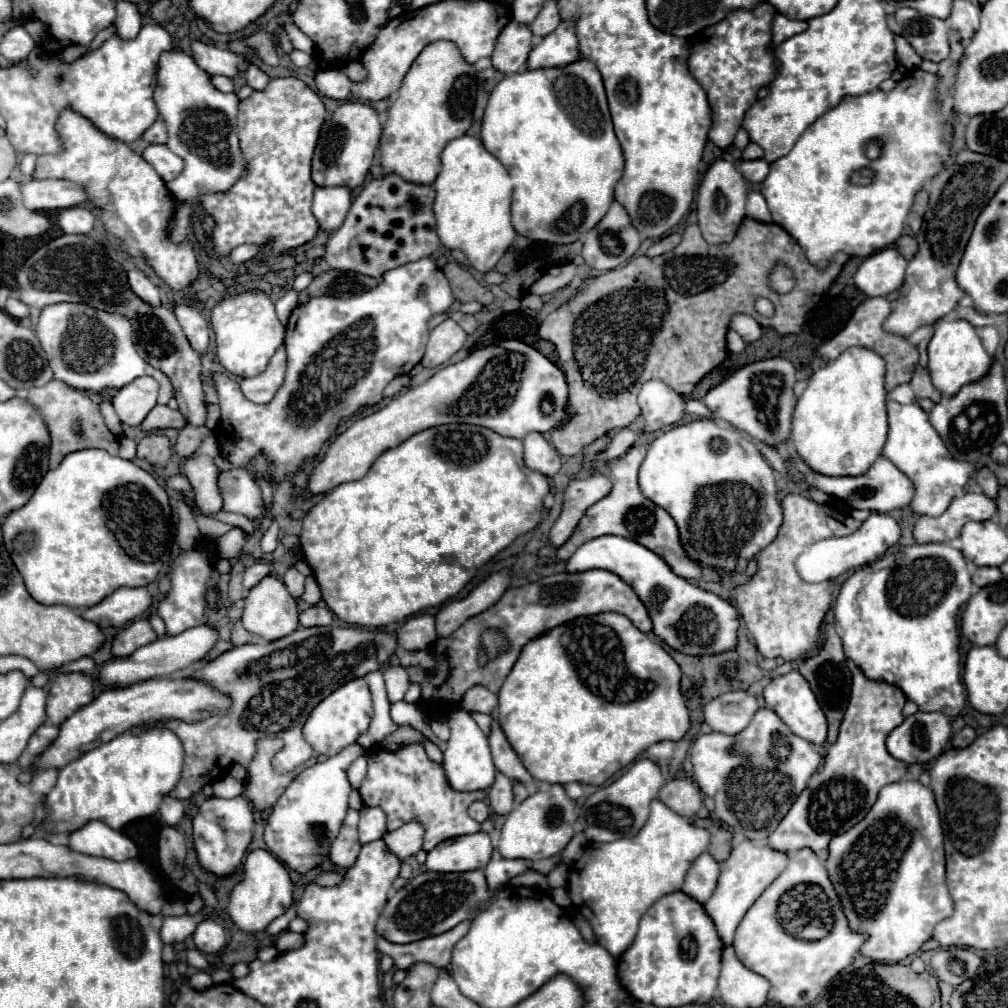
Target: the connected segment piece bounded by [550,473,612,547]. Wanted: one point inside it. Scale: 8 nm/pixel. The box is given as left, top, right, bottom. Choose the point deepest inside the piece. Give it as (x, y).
(579, 496)

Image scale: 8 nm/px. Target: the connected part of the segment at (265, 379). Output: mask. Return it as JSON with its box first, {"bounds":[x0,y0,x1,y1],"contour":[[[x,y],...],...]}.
{"bounds":[240,347,286,405],"contour":[[[280,347],[280,351],[276,351],[276,355],[270,359],[264,375],[256,375],[256,379],[242,379],[240,389],[248,401],[266,405],[274,399],[276,391],[282,387],[284,373],[286,373],[286,353],[284,347]]]}

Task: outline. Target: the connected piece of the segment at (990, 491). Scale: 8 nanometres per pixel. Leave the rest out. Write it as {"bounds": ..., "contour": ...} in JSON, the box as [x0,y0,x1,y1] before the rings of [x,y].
{"bounds":[976,467,998,497],"contour":[[[982,467],[980,471],[978,471],[978,475],[976,475],[976,481],[978,481],[978,485],[982,487],[982,491],[984,491],[984,495],[988,495],[988,497],[996,497],[998,495],[998,479],[996,479],[996,475],[988,469],[988,467]]]}

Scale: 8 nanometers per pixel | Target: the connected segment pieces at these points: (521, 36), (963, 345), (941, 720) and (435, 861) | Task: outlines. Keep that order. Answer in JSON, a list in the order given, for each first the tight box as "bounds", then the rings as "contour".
[{"bounds":[492,21,532,75],"contour":[[[510,21],[508,27],[500,33],[496,49],[492,53],[492,65],[500,73],[512,75],[524,69],[528,53],[532,49],[532,31],[516,21]]]},{"bounds":[928,319,992,397],"contour":[[[940,319],[936,323],[934,337],[928,345],[928,357],[930,357],[928,371],[930,371],[932,385],[946,397],[954,397],[960,391],[960,387],[980,381],[990,373],[992,367],[992,357],[984,351],[976,327],[962,319],[960,321]]]},{"bounds":[886,711,950,765],"contour":[[[918,711],[904,719],[888,739],[886,747],[892,757],[912,765],[938,757],[950,741],[950,721],[944,713]]]},{"bounds":[426,831,492,873],"contour":[[[484,831],[472,835],[460,835],[446,839],[436,845],[426,859],[428,871],[454,873],[454,871],[474,871],[482,869],[492,855],[490,835]]]}]

